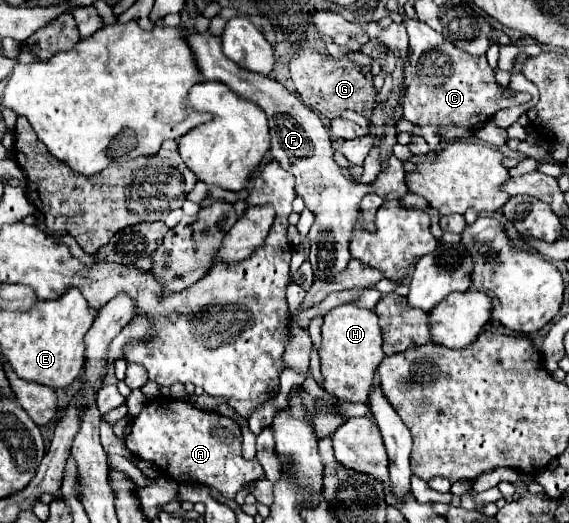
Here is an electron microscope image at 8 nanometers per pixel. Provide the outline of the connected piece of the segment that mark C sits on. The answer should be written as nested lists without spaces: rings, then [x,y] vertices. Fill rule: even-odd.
[[[404,17],[410,37],[410,55],[404,71],[404,95],[402,111],[404,119],[424,127],[424,125],[458,125],[458,127],[480,127],[490,121],[492,115],[504,107],[516,107],[528,103],[532,97],[528,93],[502,95],[500,85],[494,81],[494,71],[486,57],[472,57],[466,51],[454,47],[446,37],[436,33],[432,27],[418,19]]]

